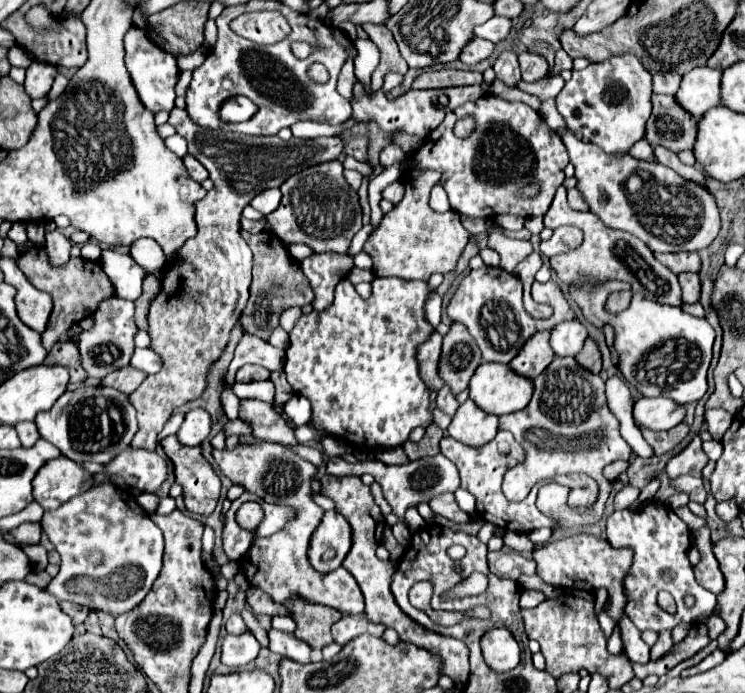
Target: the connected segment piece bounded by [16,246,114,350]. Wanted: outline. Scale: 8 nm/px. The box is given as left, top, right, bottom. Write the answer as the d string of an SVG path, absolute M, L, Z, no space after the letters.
M32 246L16 258L16 264L24 272L24 276L30 278L32 284L36 284L38 290L46 290L54 300L54 310L50 314L48 328L42 334L42 344L46 350L50 350L72 324L92 316L102 300L114 296L114 286L112 286L110 278L106 276L106 272L102 270L100 262L92 262L92 260L84 260L84 258L70 258L68 264L64 264L62 268L54 268L50 264L44 248Z

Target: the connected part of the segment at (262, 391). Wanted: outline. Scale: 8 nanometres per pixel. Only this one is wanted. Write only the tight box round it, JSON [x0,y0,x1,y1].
[232,379,283,416]

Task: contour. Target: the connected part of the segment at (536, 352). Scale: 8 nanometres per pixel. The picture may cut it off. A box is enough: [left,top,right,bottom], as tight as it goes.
[510,332,554,378]

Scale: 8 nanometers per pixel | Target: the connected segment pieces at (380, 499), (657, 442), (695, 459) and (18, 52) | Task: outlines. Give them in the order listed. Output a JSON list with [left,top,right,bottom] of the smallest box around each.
[[370,482,392,516],[640,422,690,456],[666,436,708,478],[8,46,32,68]]

